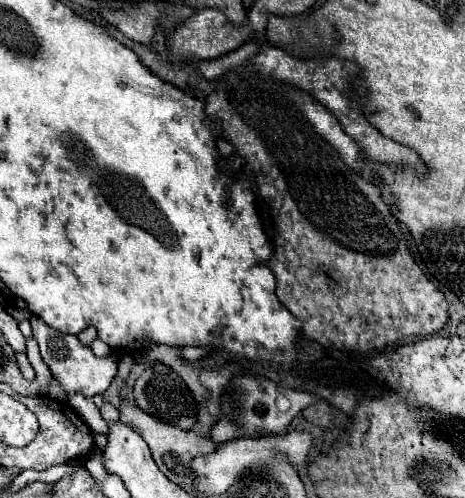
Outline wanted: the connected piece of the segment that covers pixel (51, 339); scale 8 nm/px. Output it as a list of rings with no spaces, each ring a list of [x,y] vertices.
[[[31,317],[29,321],[31,321],[33,337],[39,343],[43,361],[49,365],[51,375],[63,385],[67,395],[79,391],[85,397],[93,397],[93,395],[99,395],[99,393],[107,391],[109,383],[113,381],[113,377],[117,373],[117,363],[119,363],[117,355],[109,353],[107,357],[95,357],[91,347],[83,345],[75,335],[63,335],[63,333],[55,331],[49,325],[45,325],[39,317]]]

